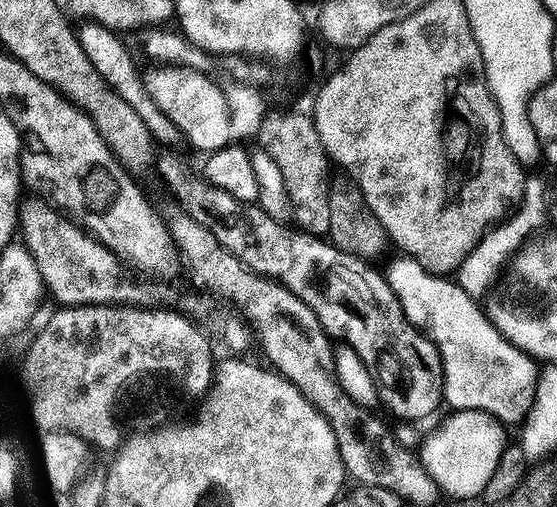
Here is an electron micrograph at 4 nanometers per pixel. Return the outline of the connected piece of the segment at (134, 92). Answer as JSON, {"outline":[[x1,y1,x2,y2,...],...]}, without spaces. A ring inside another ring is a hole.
{"outline":[[86,22,79,25,76,33,88,60,92,60,92,68,96,68,96,72,100,72,100,76,104,76,104,80,116,92,116,96,120,96,120,100,124,100,124,104,128,104,128,108,132,108,132,112,136,112,136,116,140,116,140,120,144,120,155,143,159,147,186,146,188,141,180,132,180,128,176,128,176,124,172,120,168,120,168,116,164,116,164,112,160,112,160,108,156,108,156,100,152,100,152,96,148,96,143,71,141,69,138,71,138,66,134,63,129,48,118,39,121,37,98,22]]}

